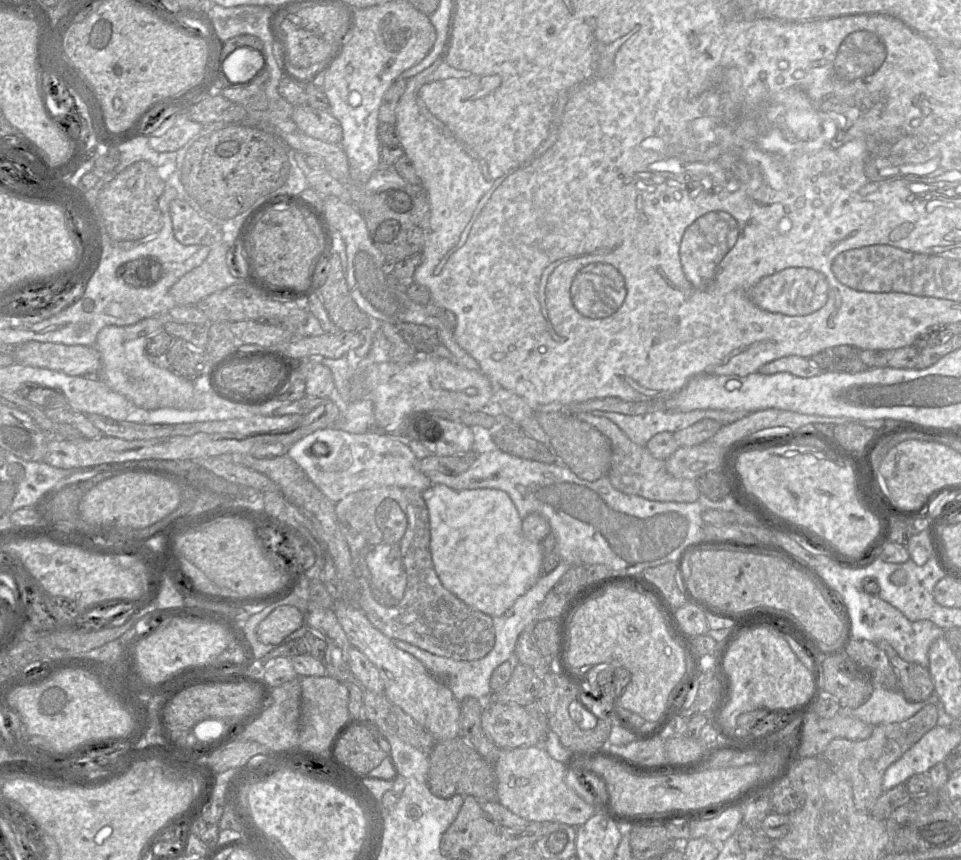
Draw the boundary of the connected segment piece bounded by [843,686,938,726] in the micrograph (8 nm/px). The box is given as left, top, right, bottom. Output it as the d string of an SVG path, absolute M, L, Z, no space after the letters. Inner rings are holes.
M875 686L871 696L866 702L852 710L843 711L849 711L862 721L877 726L883 723L901 722L913 716L925 705L936 703L938 703L938 698L936 697L935 693L927 700L915 702L906 699L899 690L890 690L882 686Z

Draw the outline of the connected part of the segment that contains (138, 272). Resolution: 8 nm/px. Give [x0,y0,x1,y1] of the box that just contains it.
[117,257,164,287]

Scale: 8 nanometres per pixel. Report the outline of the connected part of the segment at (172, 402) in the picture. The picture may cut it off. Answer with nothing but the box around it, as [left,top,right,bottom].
[94,317,210,410]

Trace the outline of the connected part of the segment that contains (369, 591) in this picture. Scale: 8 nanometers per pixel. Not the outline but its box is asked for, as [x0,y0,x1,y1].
[335,486,494,661]

